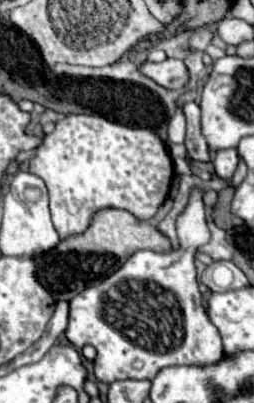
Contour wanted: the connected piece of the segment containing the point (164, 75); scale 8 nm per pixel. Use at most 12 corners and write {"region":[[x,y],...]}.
{"region":[[181,59],[145,63],[141,71],[167,89],[181,89],[189,71]]}

